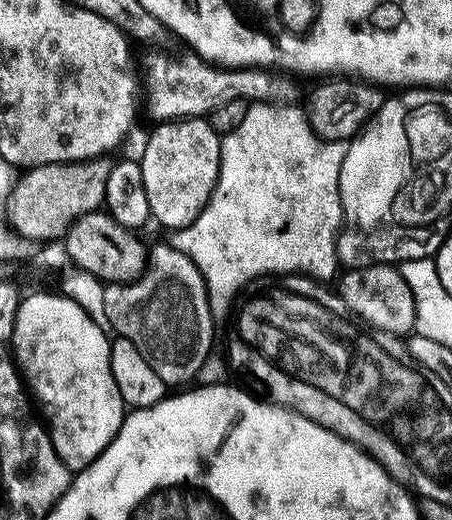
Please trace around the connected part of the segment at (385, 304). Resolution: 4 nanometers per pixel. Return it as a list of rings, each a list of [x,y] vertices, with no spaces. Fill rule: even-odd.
[[[372,264],[360,266],[346,271],[347,274],[340,284],[343,302],[352,310],[360,323],[368,322],[387,334],[403,334],[407,336],[415,329],[415,301],[413,292],[409,292],[409,284],[399,275],[398,269],[391,264]],[[359,318],[360,319],[359,319]],[[363,321],[363,322],[362,322]]]

